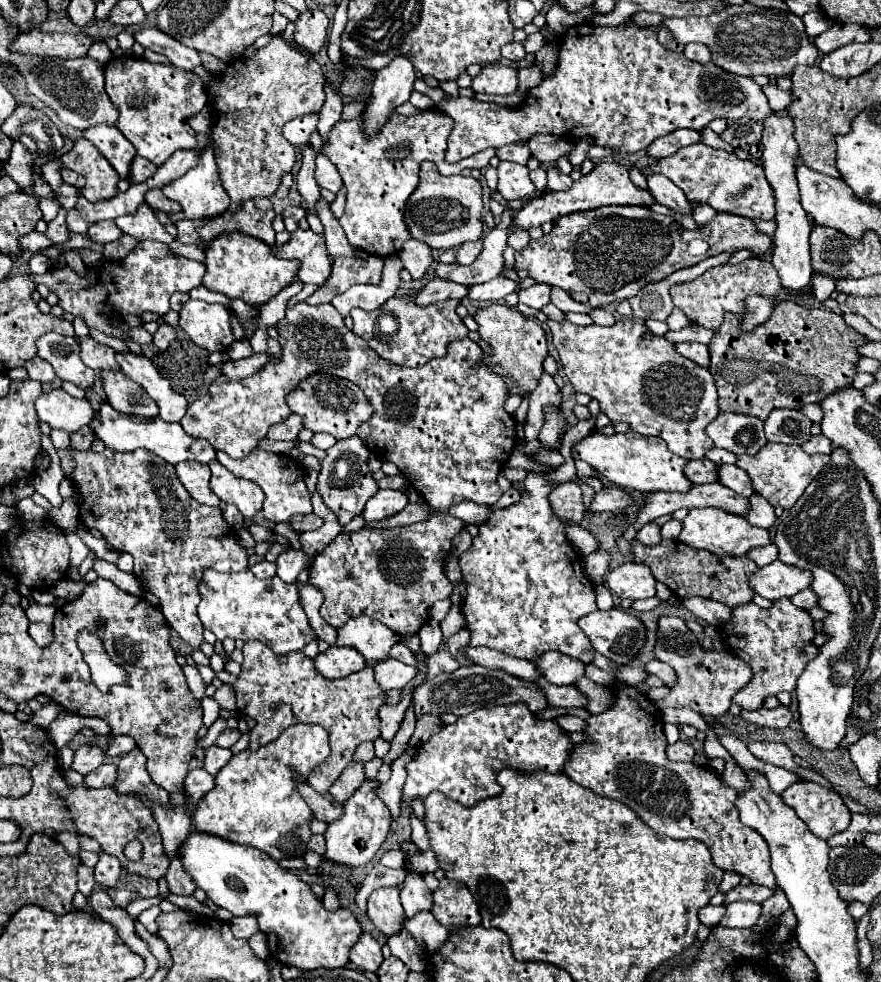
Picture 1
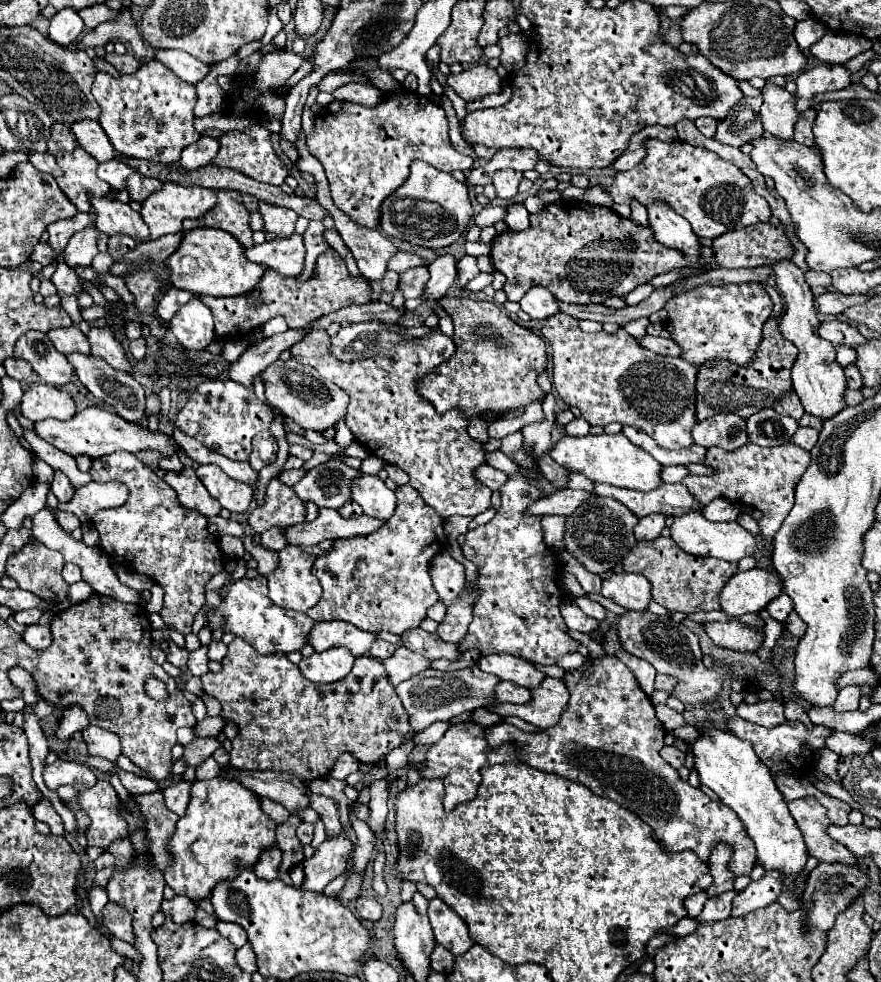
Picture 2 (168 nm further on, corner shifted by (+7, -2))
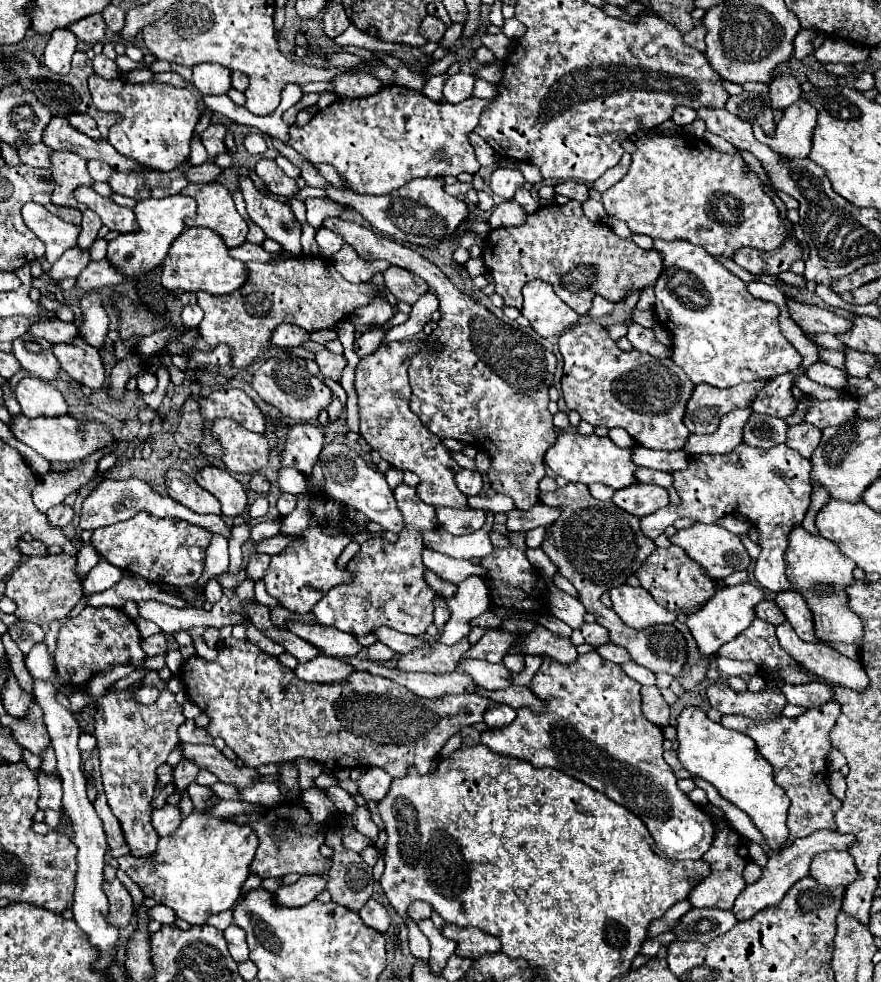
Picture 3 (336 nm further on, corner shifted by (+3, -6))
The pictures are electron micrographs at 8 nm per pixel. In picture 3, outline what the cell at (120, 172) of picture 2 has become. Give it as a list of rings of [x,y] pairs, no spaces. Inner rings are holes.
[[[87,161],[87,167],[89,167],[89,175],[95,179],[95,181],[107,181],[113,173],[113,169],[107,165],[107,163],[101,163],[101,161]]]

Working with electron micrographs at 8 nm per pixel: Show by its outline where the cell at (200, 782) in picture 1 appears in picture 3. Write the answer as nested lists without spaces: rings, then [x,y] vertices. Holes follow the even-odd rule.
[[[165,805],[165,807],[161,807],[161,809],[155,809],[153,815],[151,815],[151,823],[153,823],[153,829],[157,831],[159,837],[169,835],[169,833],[175,831],[177,825],[181,823],[179,809],[173,807],[173,805]]]

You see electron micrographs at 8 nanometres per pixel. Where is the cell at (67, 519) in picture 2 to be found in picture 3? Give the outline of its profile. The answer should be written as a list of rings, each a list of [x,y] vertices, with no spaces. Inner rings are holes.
[[[101,557],[99,563],[89,571],[87,578],[83,581],[83,593],[91,595],[113,587],[121,579],[123,571],[113,567]]]

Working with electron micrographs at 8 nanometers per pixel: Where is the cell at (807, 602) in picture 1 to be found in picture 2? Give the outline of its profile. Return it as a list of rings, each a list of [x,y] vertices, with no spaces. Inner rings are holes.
[[[781,593],[779,597],[775,597],[769,605],[767,605],[767,611],[773,619],[779,619],[779,621],[787,621],[789,613],[793,611],[793,599],[787,595],[787,593]]]

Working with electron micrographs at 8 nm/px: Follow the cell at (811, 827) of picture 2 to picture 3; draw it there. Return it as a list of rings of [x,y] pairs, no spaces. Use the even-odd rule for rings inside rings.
[[[826,851],[813,857],[809,877],[827,887],[847,887],[857,879],[857,867],[848,851]]]

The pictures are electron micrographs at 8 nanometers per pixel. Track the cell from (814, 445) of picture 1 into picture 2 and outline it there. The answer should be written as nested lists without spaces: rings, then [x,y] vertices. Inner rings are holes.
[[[799,427],[791,441],[795,445],[815,445],[817,443],[817,431],[811,427]]]

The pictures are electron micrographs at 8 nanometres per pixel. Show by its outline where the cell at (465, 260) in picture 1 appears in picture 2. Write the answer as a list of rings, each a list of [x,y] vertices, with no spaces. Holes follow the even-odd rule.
[[[445,253],[445,255],[439,255],[433,263],[427,265],[427,269],[431,273],[431,279],[429,279],[427,291],[425,291],[427,299],[443,297],[445,291],[453,285],[453,279],[457,275],[455,263],[457,263],[457,259],[451,253]]]

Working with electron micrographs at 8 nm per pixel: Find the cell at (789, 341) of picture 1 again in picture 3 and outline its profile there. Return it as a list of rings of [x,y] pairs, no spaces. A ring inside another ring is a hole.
[[[767,381],[741,383],[729,389],[717,389],[705,383],[695,385],[683,423],[691,433],[713,433],[717,431],[717,423],[725,413],[737,407],[749,407],[765,383]]]

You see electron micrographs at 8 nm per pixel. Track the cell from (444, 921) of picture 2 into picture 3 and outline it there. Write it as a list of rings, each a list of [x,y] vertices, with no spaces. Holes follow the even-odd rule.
[[[447,925],[443,929],[443,935],[447,935],[449,939],[457,941],[457,955],[459,957],[479,959],[485,953],[497,953],[497,951],[501,951],[501,943],[499,943],[497,937],[485,935],[483,931],[477,931],[475,927],[459,929],[455,925]]]

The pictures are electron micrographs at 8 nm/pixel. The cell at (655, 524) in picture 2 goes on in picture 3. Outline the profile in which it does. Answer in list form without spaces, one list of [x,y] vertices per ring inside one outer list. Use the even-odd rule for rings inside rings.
[[[741,443],[729,455],[695,455],[683,471],[671,471],[673,487],[681,495],[679,505],[667,505],[641,519],[641,531],[649,539],[657,539],[669,525],[681,517],[699,523],[717,523],[723,515],[743,515],[759,527],[761,555],[755,563],[755,579],[769,591],[789,591],[793,585],[785,575],[783,551],[789,547],[791,527],[799,525],[811,503],[811,467],[809,459],[797,455],[787,445],[759,449]]]

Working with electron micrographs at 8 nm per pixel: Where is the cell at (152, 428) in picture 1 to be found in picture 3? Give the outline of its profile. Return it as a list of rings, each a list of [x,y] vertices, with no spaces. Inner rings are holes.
[[[17,415],[11,417],[9,429],[13,431],[13,435],[29,445],[31,449],[35,449],[39,455],[43,455],[47,461],[67,461],[67,463],[79,463],[83,461],[87,455],[95,453],[97,449],[109,447],[113,441],[111,431],[103,425],[103,423],[87,423],[83,431],[77,429],[77,421],[69,415],[61,415],[61,417],[37,417],[37,419],[29,419],[25,415]]]

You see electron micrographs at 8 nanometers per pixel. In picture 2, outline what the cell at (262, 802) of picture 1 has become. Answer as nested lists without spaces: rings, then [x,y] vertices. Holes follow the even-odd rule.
[[[215,777],[209,781],[195,781],[191,789],[191,801],[187,813],[177,821],[177,831],[169,841],[169,849],[175,857],[175,863],[165,871],[165,883],[171,889],[175,889],[177,895],[187,895],[193,901],[205,899],[219,881],[237,877],[239,869],[253,867],[265,849],[275,847],[277,845],[275,829],[277,823],[263,813],[259,795],[245,789],[243,783],[239,783],[237,779]]]

